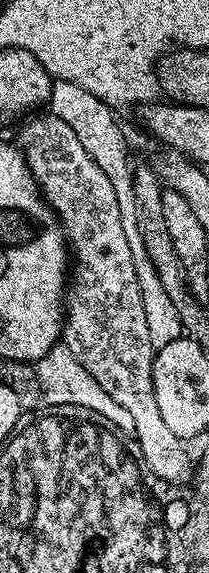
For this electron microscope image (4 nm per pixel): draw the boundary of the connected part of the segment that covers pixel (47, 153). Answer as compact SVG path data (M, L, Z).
M44 114L44 118L32 117L27 120L32 122L22 123L23 131L19 134L17 145L23 152L29 172L39 186L43 201L59 217L63 226L63 236L67 240L69 254L73 259L69 266L69 285L65 290L62 341L69 348L69 352L77 356L85 372L89 372L89 376L93 376L93 380L97 380L97 384L103 386L106 394L113 396L113 400L117 400L117 404L121 404L129 412L129 416L133 416L133 437L141 448L148 470L168 484L190 483L193 478L193 458L191 462L186 448L183 447L186 446L184 439L178 438L165 425L165 420L161 420L161 408L157 408L157 396L153 388L157 342L149 332L143 289L137 280L137 268L133 252L129 248L129 238L125 236L114 186L111 179L105 176L105 172L94 162L93 156L85 150L85 145L79 138L79 131L71 128L55 114Z

